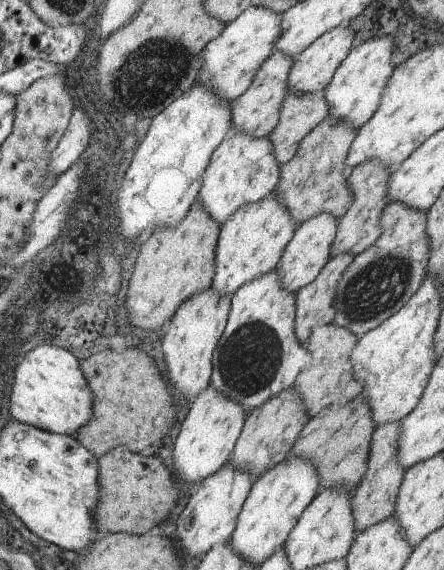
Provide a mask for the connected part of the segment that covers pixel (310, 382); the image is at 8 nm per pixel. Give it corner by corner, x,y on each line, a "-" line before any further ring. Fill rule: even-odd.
336,323
316,327
306,341
306,349
310,355
310,362
296,380
296,389
305,401
307,412
313,418
320,412
326,411
334,404
346,404
348,401
362,395
365,385
357,380
354,365
350,355
357,346
359,339
351,329

